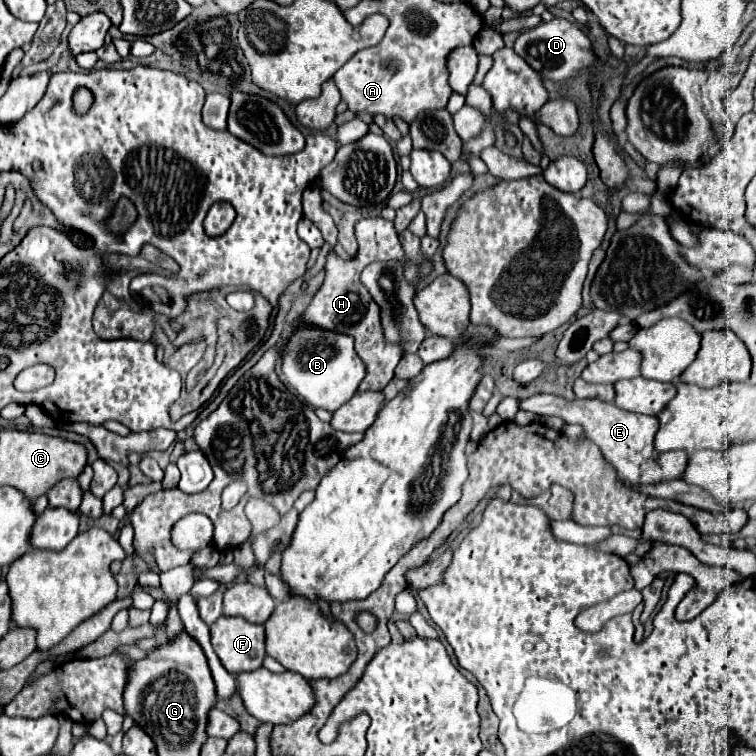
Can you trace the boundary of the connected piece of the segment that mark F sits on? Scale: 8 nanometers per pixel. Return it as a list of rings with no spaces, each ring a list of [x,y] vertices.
[[[221,616],[211,624],[211,644],[227,672],[247,672],[263,664],[265,630],[243,618]]]

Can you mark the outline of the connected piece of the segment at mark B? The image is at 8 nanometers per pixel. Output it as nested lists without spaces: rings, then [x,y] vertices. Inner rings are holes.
[[[299,324],[285,342],[281,354],[281,372],[285,386],[305,406],[335,412],[357,392],[357,386],[365,376],[365,366],[353,348],[353,336]]]

